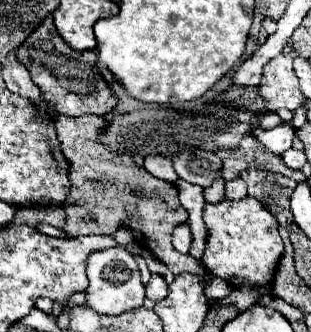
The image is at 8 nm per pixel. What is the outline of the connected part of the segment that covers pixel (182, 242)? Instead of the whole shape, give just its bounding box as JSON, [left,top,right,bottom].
[173,224,191,254]

